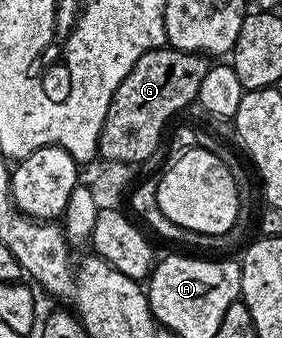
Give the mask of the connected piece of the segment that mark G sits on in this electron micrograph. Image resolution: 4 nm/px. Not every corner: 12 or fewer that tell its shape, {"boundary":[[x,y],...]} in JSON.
{"boundary":[[207,55],[140,56],[113,93],[99,157],[150,159],[197,101]]}

